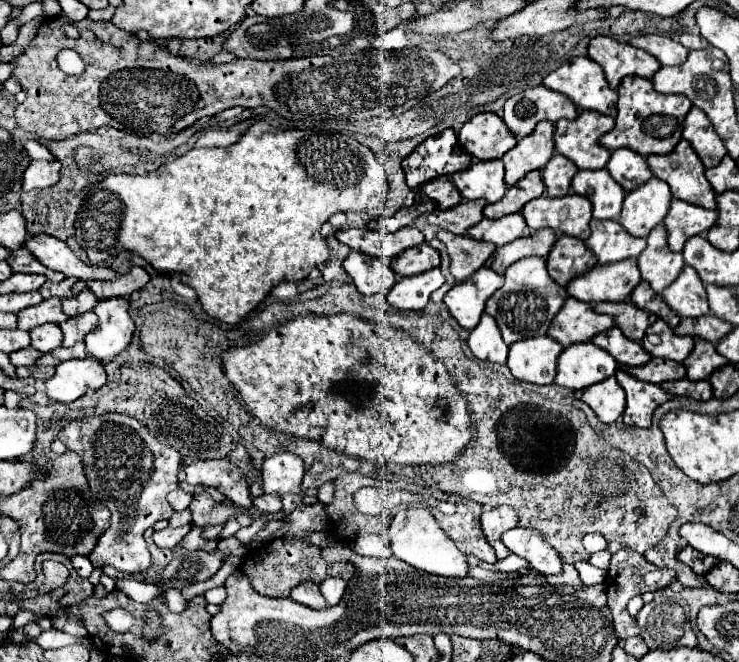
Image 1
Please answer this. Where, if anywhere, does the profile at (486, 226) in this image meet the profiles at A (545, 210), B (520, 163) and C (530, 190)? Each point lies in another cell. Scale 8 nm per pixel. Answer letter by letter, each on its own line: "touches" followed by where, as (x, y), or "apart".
A: touches (525, 221)
B: apart
C: touches (501, 216)

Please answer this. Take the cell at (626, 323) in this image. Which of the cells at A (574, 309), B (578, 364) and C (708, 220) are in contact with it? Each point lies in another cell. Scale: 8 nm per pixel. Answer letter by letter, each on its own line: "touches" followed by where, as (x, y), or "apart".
A: touches (603, 313)
B: apart
C: apart

